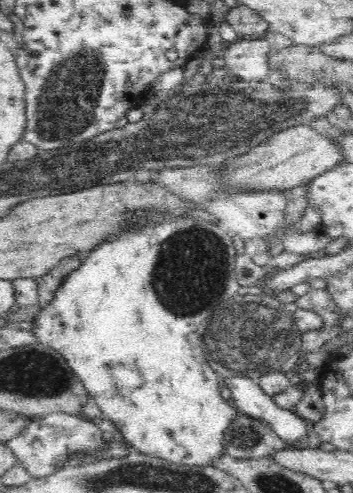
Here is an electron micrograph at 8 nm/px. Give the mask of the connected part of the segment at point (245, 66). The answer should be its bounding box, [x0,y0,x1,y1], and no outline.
[225,38,274,83]

